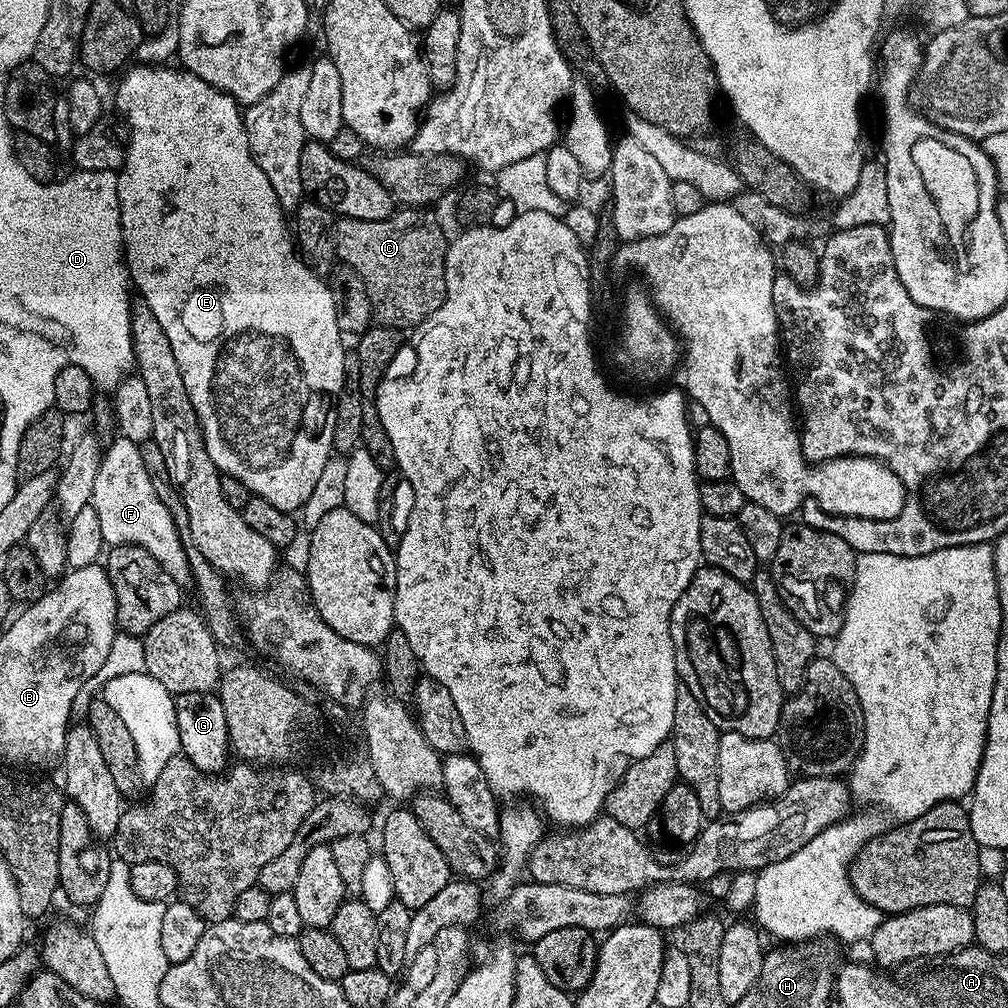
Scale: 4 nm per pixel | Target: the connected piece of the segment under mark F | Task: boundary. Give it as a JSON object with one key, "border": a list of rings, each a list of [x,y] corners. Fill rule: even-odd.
{"border":[[[122,435],[115,437],[112,445],[103,449],[98,474],[94,478],[94,494],[91,508],[98,514],[98,526],[102,530],[105,545],[133,544],[142,546],[174,578],[181,586],[192,583],[192,567],[188,561],[189,551],[184,550],[180,534],[176,530],[177,517],[166,506],[162,506],[162,498],[158,498],[158,490],[154,490],[154,482],[150,474],[146,474],[146,466],[142,462],[139,444],[130,442],[130,438]]]}

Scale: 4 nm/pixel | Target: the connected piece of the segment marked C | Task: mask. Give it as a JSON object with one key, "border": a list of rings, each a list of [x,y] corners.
{"border":[[[404,206],[390,218],[366,222],[362,218],[335,221],[336,254],[339,263],[354,266],[366,282],[373,317],[383,327],[415,329],[446,298],[444,263],[450,243],[436,216],[424,206]]]}

